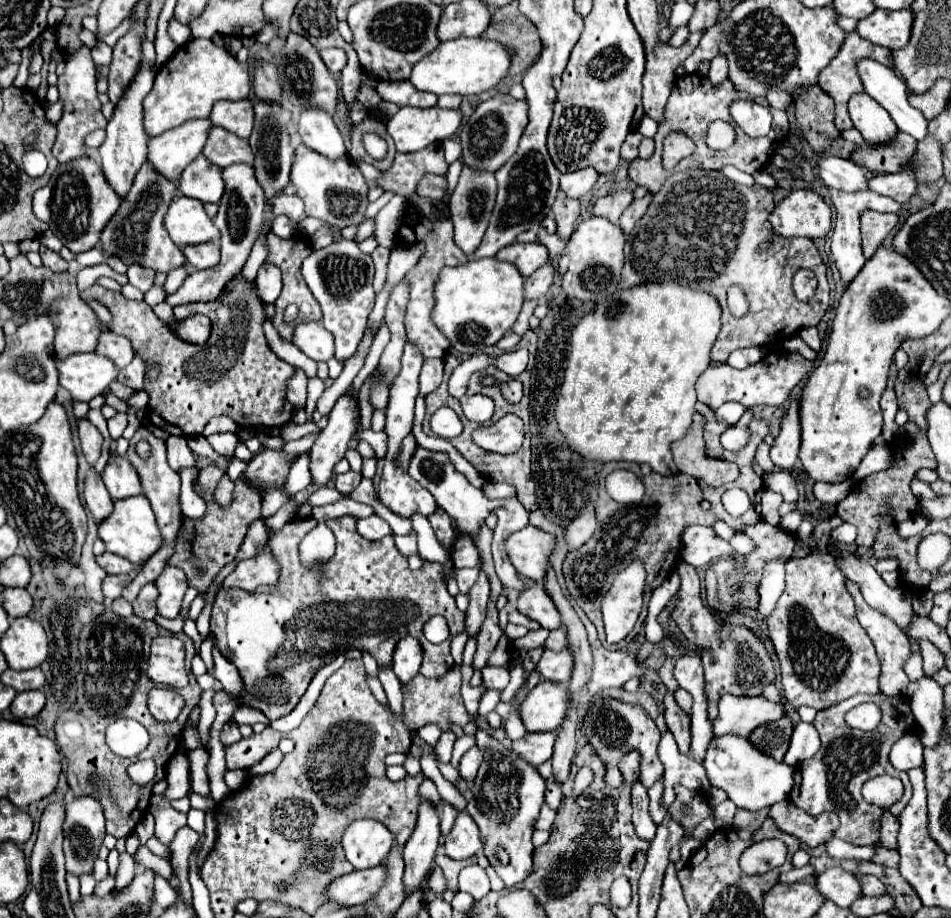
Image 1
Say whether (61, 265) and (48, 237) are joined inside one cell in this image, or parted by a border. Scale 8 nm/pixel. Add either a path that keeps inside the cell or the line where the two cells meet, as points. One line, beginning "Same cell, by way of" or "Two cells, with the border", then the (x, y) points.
Two cells, with the border (41, 246), (45, 246), (46, 248), (49, 248), (50, 250), (53, 250), (54, 252), (60, 254)

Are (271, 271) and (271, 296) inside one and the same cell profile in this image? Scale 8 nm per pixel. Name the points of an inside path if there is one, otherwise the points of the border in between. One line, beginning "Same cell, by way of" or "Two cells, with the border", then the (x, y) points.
Same cell, by way of (271, 284)

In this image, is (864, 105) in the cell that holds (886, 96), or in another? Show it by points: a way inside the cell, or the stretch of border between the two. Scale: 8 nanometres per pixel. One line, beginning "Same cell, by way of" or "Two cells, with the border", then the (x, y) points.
Two cells, with the border (864, 91), (887, 110), (898, 131)

